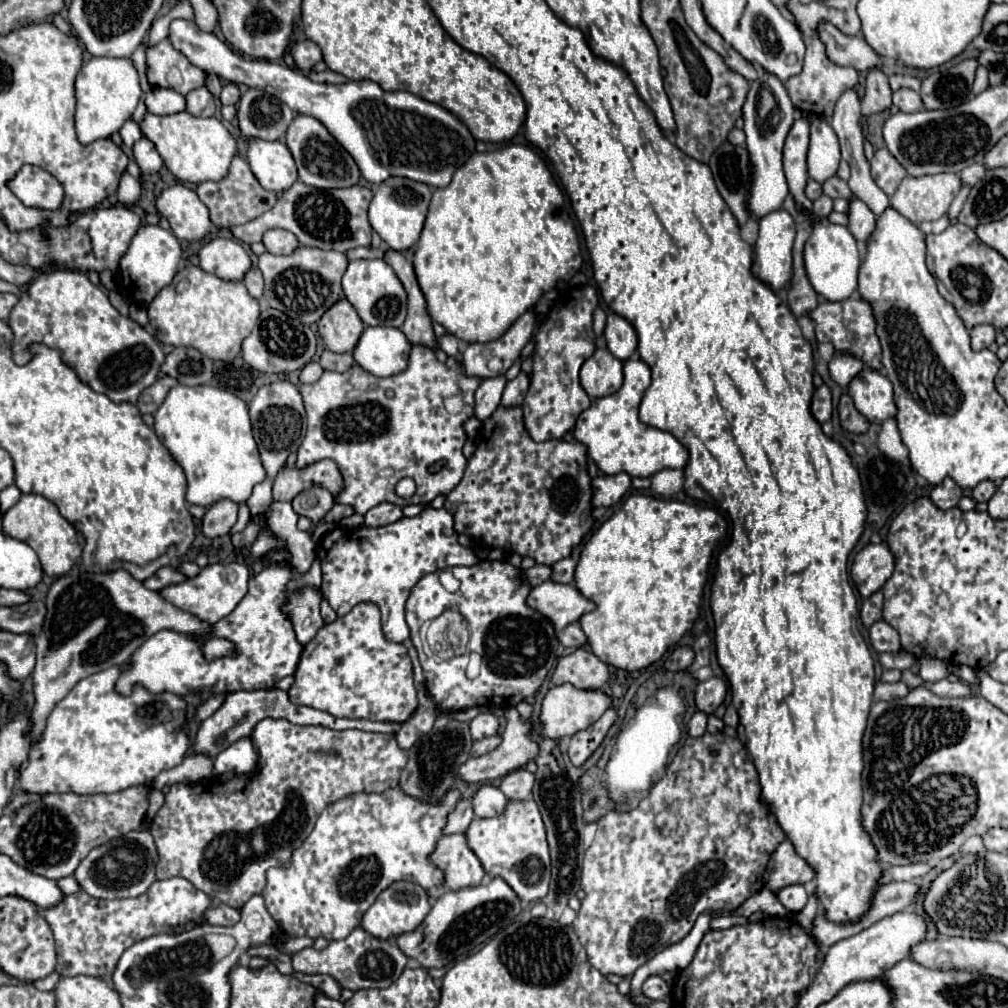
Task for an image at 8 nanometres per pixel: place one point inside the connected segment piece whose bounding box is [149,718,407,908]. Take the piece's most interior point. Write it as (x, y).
(306, 768)

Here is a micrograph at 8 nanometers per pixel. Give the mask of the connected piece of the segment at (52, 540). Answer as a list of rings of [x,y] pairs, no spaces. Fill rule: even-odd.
[[[39,494],[21,496],[21,500],[3,516],[3,532],[11,538],[27,542],[37,552],[43,572],[55,578],[67,574],[79,562],[83,546],[85,546],[85,538],[81,536],[81,532],[77,532],[75,526],[59,514],[53,502],[49,502],[47,498]]]

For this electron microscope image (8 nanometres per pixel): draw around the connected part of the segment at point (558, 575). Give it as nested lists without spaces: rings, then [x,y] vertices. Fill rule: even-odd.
[[[573,558],[559,560],[557,564],[553,564],[553,576],[551,578],[557,582],[563,582],[563,584],[573,584],[575,566],[577,566],[577,562]]]

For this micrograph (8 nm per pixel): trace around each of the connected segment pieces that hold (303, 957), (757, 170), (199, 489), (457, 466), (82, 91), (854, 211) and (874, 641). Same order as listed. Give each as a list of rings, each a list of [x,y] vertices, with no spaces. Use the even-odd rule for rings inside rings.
[[[357,926],[347,938],[329,942],[325,950],[303,948],[297,954],[293,954],[293,968],[297,972],[329,974],[341,984],[341,988],[349,988],[353,992],[363,988],[387,988],[389,984],[393,984],[393,980],[401,976],[401,972],[405,970],[405,962],[407,956],[393,944],[391,938],[375,938],[361,926]]]
[[[765,72],[761,78],[751,82],[747,100],[743,104],[743,120],[745,120],[745,134],[747,134],[747,148],[751,154],[753,164],[753,184],[749,192],[749,210],[761,218],[773,210],[779,210],[785,196],[789,194],[787,178],[783,174],[783,142],[797,118],[797,110],[793,108],[783,82],[775,76]]]
[[[175,386],[167,394],[165,402],[155,412],[155,434],[165,444],[173,460],[183,468],[187,476],[187,502],[199,506],[211,506],[217,500],[229,498],[233,502],[247,502],[255,484],[263,482],[267,472],[261,464],[257,444],[253,440],[247,404],[229,390],[213,386]]]
[[[419,344],[411,346],[411,366],[389,378],[377,378],[363,368],[357,368],[357,364],[353,364],[347,372],[325,370],[315,384],[299,384],[307,412],[309,434],[297,450],[297,466],[303,468],[323,458],[333,460],[339,466],[345,482],[345,488],[339,492],[339,504],[351,506],[357,514],[365,514],[369,508],[381,502],[391,502],[397,506],[429,504],[437,494],[449,494],[463,476],[465,466],[461,448],[467,440],[463,424],[473,416],[473,394],[479,384],[481,378],[467,376],[457,358],[449,356],[447,362],[439,362],[433,350]],[[457,382],[465,382],[465,392]],[[451,396],[463,396],[463,408],[459,414],[451,414],[445,408],[445,400]],[[439,460],[447,460],[445,466],[439,472],[429,472],[429,468]],[[405,476],[413,478],[417,484],[417,492],[409,500],[403,500],[395,494],[395,484]]]
[[[93,56],[87,64],[83,64],[75,82],[75,90],[77,90],[75,128],[77,128],[77,138],[81,140],[81,144],[91,144],[99,138],[109,138],[113,132],[119,132],[123,122],[131,118],[143,94],[133,60],[131,58],[105,58],[105,56],[101,58]]]
[[[855,194],[849,200],[849,210],[847,210],[847,218],[849,218],[849,230],[857,240],[867,240],[869,232],[873,232],[873,224],[875,224],[875,214],[869,210],[869,206],[859,200]]]
[[[879,620],[869,628],[869,642],[877,652],[899,652],[901,650],[899,632],[891,628],[885,620]]]

